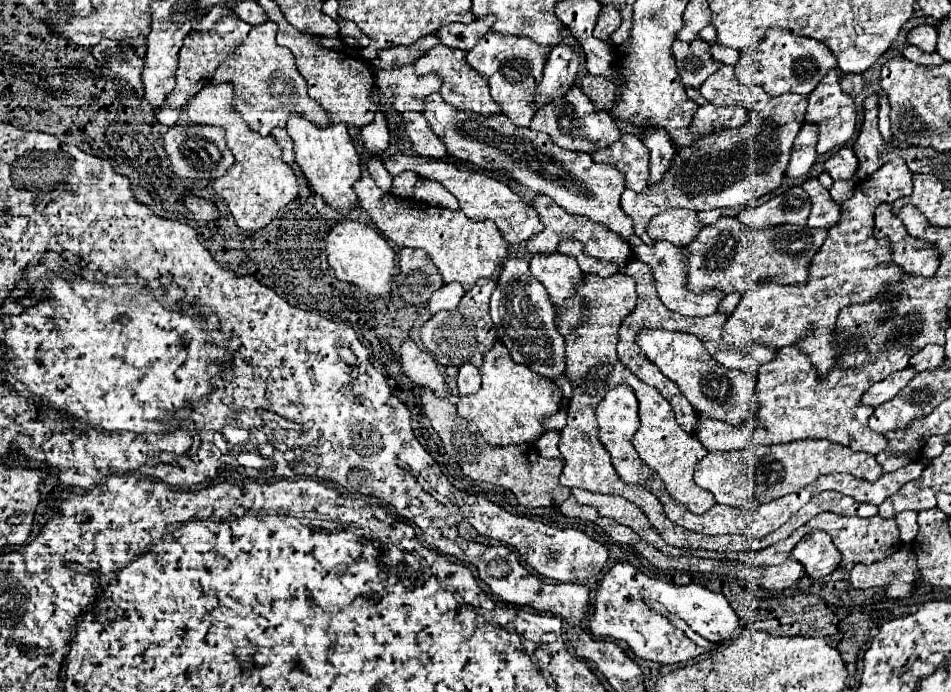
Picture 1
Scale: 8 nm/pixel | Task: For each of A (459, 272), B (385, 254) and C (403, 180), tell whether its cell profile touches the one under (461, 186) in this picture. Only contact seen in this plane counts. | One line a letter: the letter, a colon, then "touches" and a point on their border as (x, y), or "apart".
A: touches (489, 220)
B: apart
C: touches (408, 170)

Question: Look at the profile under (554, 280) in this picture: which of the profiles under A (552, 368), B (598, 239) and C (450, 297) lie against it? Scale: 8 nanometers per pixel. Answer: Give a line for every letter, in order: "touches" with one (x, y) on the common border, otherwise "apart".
A: touches (542, 285)
B: touches (545, 253)
C: apart

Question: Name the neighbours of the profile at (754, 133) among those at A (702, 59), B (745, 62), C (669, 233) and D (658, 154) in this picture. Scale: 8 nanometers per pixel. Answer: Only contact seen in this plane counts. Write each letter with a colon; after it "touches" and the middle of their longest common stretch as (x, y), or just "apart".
A: touches (709, 75)
B: touches (763, 89)
C: touches (661, 213)
D: touches (665, 171)

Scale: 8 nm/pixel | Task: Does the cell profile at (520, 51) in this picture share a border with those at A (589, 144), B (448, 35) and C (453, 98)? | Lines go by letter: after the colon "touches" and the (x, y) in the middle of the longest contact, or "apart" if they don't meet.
A: touches (532, 117)
B: touches (478, 40)
C: touches (485, 80)

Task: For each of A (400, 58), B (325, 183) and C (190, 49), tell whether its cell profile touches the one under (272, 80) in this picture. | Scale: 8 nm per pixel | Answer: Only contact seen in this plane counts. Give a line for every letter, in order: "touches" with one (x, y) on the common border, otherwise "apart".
A: apart
B: touches (307, 118)
C: touches (230, 54)

